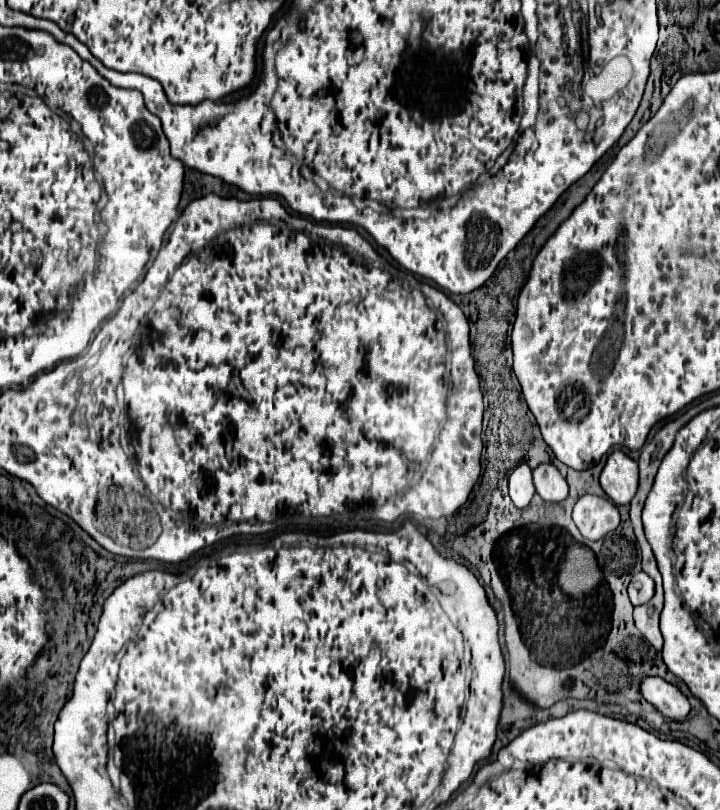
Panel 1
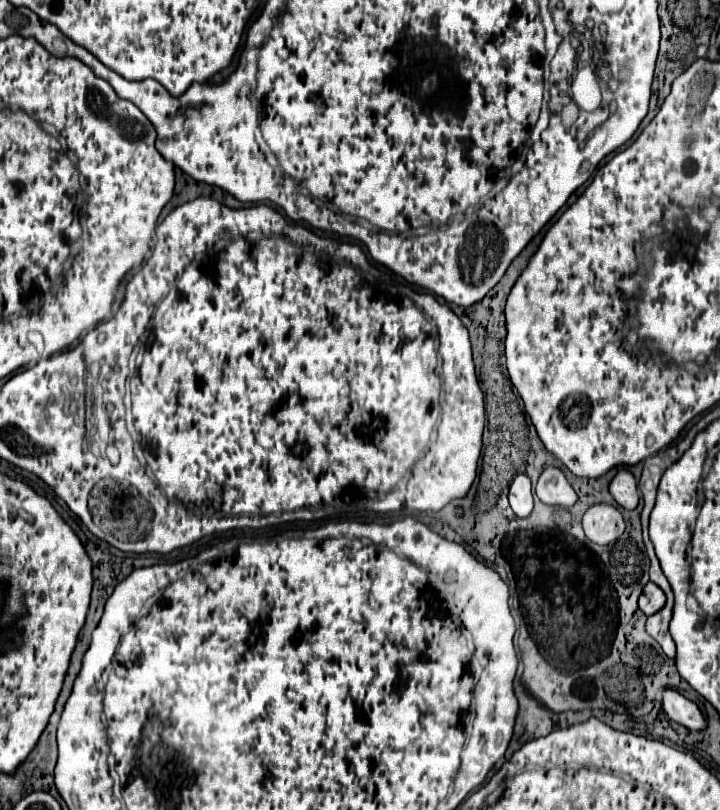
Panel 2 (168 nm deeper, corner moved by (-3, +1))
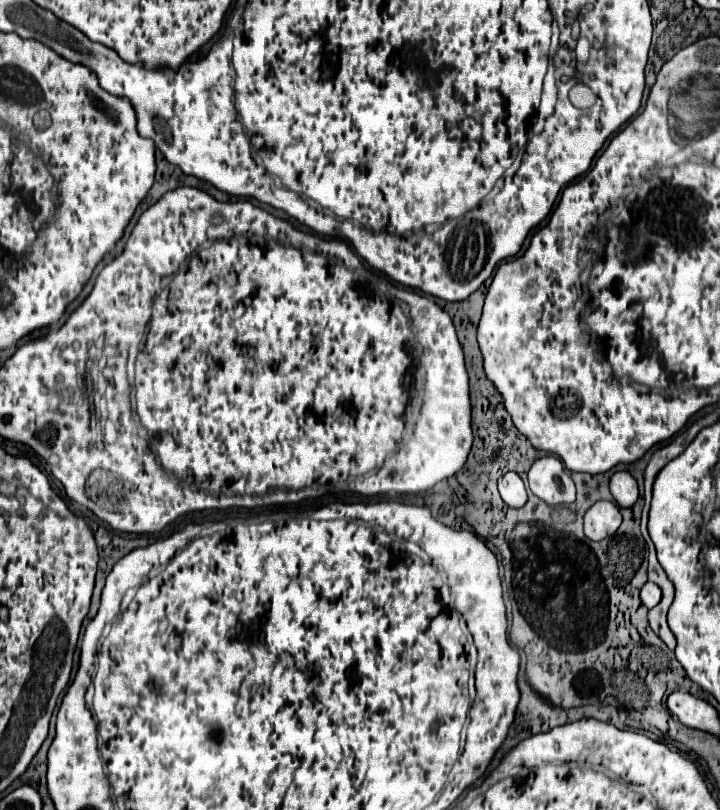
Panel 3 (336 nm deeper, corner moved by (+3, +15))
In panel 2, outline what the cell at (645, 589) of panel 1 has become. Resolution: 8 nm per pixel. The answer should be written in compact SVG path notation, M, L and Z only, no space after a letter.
M647 582L647 586L643 588L643 594L639 596L639 608L641 608L647 616L651 616L651 614L655 614L655 610L661 610L663 604L665 604L665 594L663 594L663 590L661 590L657 584Z

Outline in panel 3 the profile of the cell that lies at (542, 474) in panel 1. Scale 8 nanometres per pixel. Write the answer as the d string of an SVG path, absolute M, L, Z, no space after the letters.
M555 456L535 460L529 470L529 488L549 506L569 506L575 502L575 484Z

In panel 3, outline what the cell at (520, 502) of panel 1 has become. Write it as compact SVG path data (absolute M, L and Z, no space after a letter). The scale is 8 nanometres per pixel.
M507 472L499 480L499 494L503 502L511 508L521 508L527 502L527 490L517 472Z

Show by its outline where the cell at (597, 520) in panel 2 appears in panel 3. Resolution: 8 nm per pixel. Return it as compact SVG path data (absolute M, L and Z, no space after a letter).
M595 502L585 514L585 536L593 542L599 542L607 536L613 536L621 524L621 512L615 502Z

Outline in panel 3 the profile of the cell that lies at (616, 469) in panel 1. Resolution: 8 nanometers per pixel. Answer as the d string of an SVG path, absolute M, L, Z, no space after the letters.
M625 470L615 472L611 476L611 494L619 506L623 506L623 508L633 506L639 498L639 488L637 488L635 478Z

